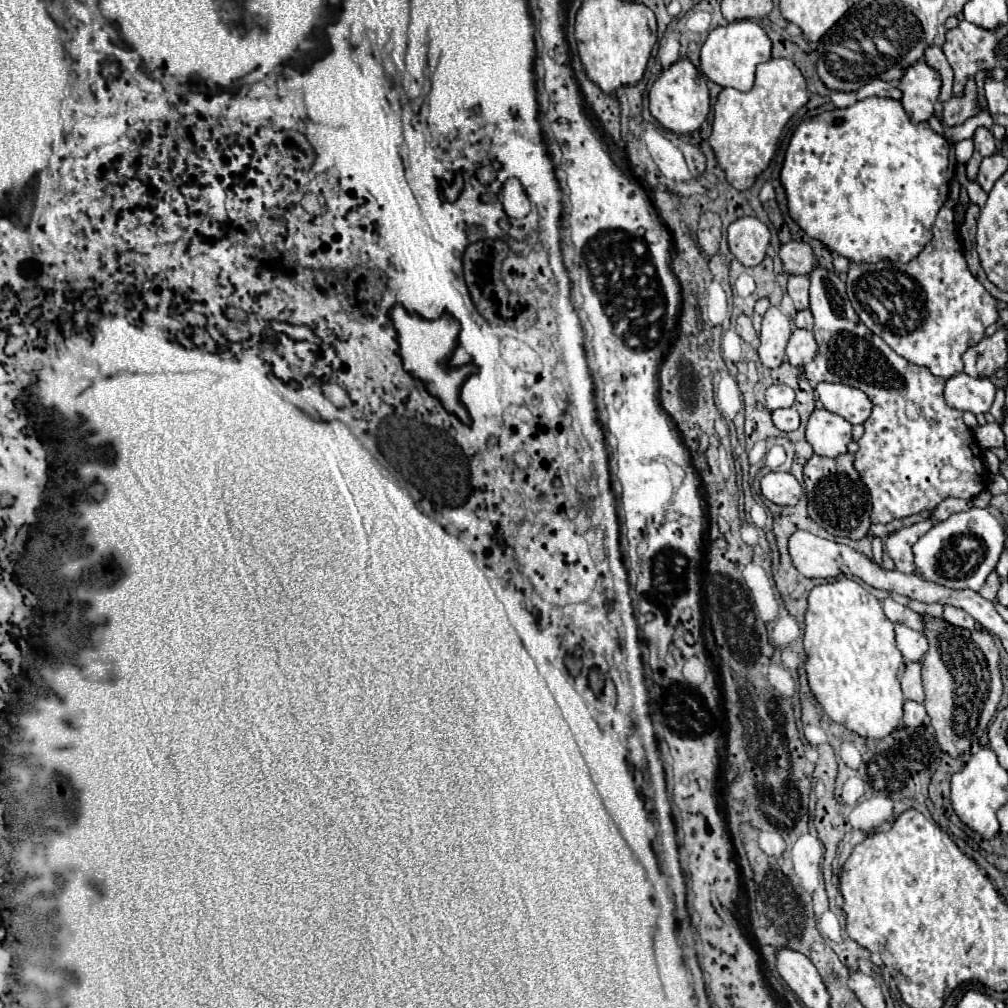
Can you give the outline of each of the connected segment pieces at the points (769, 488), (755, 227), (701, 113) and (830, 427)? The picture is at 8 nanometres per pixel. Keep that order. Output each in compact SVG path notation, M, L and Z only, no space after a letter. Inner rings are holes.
M769 472L761 478L761 492L767 500L779 506L789 506L797 504L803 494L803 488L789 472Z
M743 216L729 226L727 238L729 238L729 248L733 256L743 266L757 266L765 258L771 232L761 220L753 216Z
M681 58L675 64L671 64L649 90L651 114L657 118L659 124L663 124L667 130L675 134L691 134L693 130L697 130L707 118L709 108L711 102L709 102L707 78L701 76L701 72L693 66L689 58Z
M815 408L809 418L805 437L807 442L813 446L815 454L837 458L847 452L847 444L853 440L851 430L853 426L845 418L825 408Z

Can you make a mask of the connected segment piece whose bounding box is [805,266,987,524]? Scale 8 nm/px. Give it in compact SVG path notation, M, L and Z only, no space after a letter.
M817 266L811 274L811 312L815 318L815 340L817 354L805 364L805 374L811 384L819 382L839 382L849 384L863 390L873 400L873 412L865 420L865 434L859 440L859 452L855 454L855 468L861 474L861 480L867 484L871 502L873 502L873 522L887 524L895 518L905 518L911 514L919 514L923 510L931 510L941 504L945 498L975 498L981 490L985 490L985 466L983 452L977 440L973 440L973 432L963 422L963 412L949 408L945 402L945 378L933 376L927 368L915 366L893 352L887 342L875 336L855 314L847 294L845 284L835 272L829 272Z

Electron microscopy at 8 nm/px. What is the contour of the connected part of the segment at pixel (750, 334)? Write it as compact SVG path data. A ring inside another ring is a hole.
M741 314L741 316L737 318L737 332L739 332L739 336L741 336L747 344L751 344L751 342L755 340L755 336L757 336L757 332L755 332L755 328L753 328L753 324L751 324L751 318L745 316L745 314Z

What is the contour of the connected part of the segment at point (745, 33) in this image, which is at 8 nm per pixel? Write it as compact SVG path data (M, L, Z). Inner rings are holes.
M737 20L711 30L701 48L703 74L723 88L737 88L741 92L749 92L749 88L753 88L757 64L763 64L765 60L771 60L771 38L753 20Z

